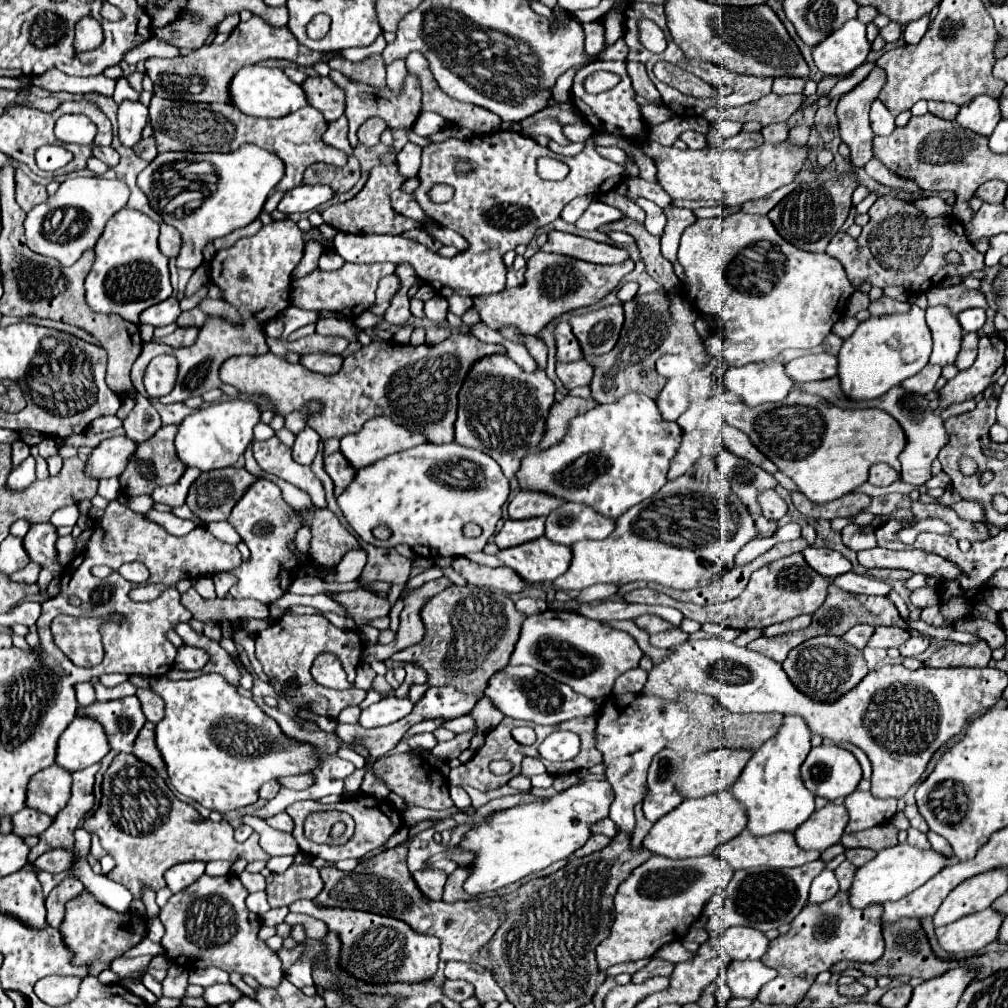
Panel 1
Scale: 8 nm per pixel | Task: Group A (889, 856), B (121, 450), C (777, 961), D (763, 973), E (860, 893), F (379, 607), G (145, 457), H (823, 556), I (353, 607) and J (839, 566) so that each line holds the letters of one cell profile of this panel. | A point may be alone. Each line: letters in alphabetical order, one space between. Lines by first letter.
A E
B
C
D
F I
G
H J

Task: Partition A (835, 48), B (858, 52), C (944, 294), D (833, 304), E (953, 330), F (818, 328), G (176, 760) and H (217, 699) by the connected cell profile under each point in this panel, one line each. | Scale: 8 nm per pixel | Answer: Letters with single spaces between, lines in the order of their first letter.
A B
C
D F
E
G H

